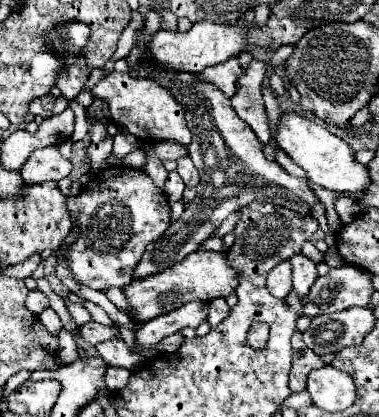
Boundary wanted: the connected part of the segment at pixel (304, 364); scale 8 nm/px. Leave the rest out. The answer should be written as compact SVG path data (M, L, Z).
M295 330L295 334L293 334L293 366L291 366L291 372L289 372L291 392L303 392L307 374L315 368L325 366L323 358L319 358L313 350L309 350L301 336L303 334L299 330Z

